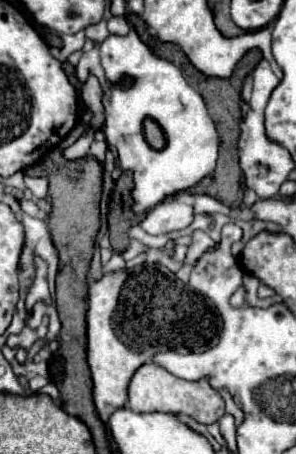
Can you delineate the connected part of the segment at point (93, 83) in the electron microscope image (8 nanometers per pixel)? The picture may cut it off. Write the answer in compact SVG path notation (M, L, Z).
M88 77L88 81L82 85L80 99L84 101L88 111L92 113L90 125L102 131L102 127L104 127L104 107L102 107L102 89L100 89L100 83L98 83L96 77Z

